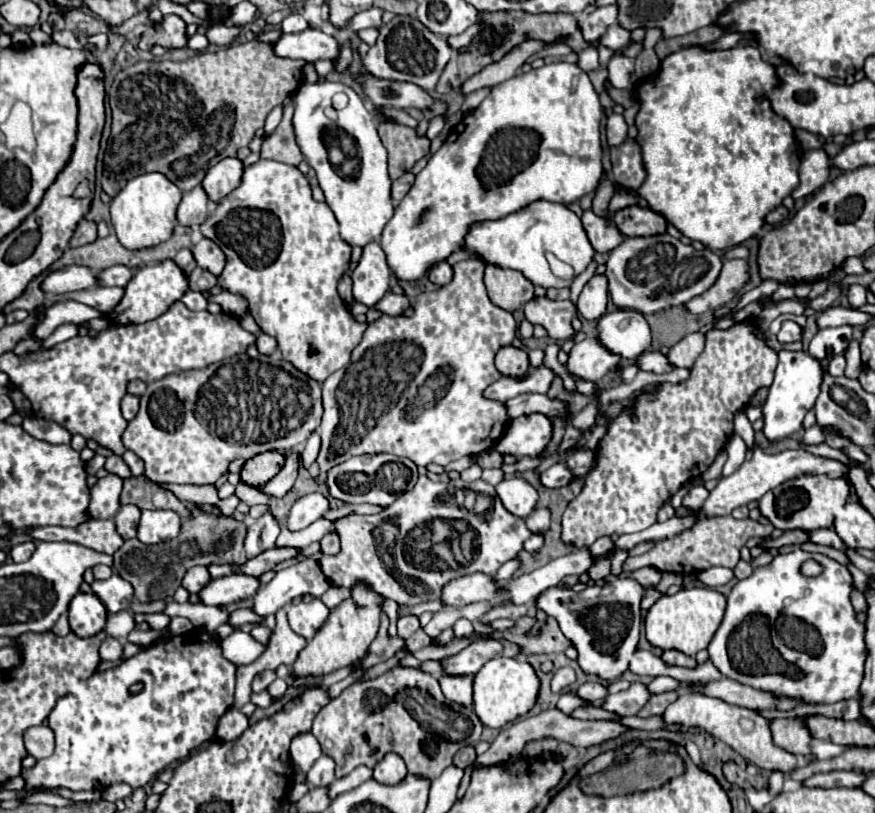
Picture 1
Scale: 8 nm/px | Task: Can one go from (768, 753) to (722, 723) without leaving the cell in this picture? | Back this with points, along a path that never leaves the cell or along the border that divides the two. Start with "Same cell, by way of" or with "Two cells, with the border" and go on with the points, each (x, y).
Same cell, by way of (745, 742)

